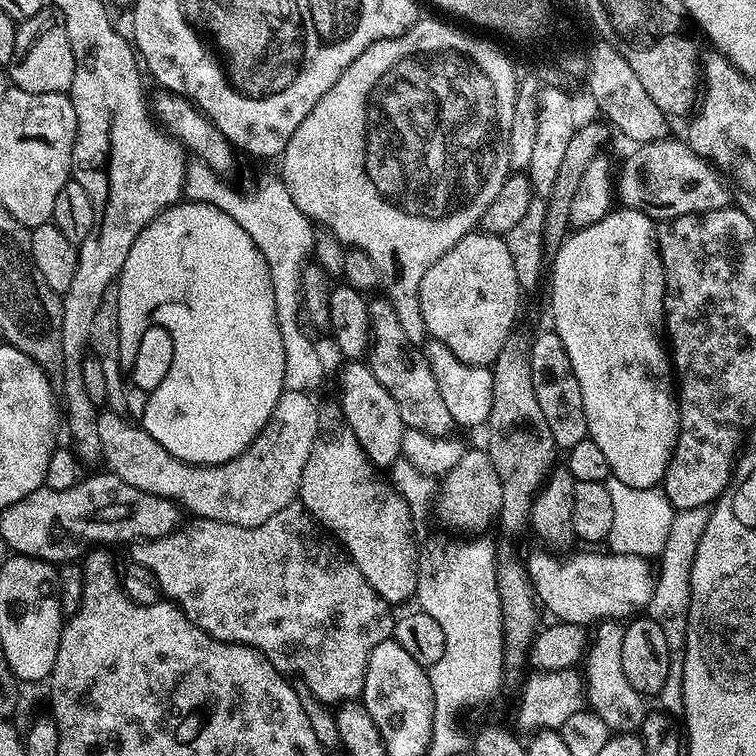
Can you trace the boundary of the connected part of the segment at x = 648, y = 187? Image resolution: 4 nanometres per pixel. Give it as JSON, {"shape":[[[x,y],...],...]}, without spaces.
{"shape":[[[672,139],[652,140],[649,144],[639,145],[632,150],[636,152],[625,158],[620,176],[618,172],[614,180],[614,192],[619,203],[651,216],[656,222],[673,220],[691,212],[729,207],[730,192],[721,173],[709,161],[694,154],[692,147],[683,139]]]}

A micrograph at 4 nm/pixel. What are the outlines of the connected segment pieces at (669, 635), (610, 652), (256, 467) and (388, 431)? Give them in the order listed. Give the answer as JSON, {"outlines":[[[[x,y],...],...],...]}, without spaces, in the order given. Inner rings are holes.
{"outlines":[[[[694,507],[689,510],[677,509],[673,516],[672,524],[664,549],[658,558],[657,582],[652,602],[646,609],[647,617],[658,622],[666,634],[667,645],[674,654],[681,653],[684,649],[686,628],[688,626],[690,606],[690,572],[693,569],[694,556],[697,553],[697,544],[709,521],[711,509],[709,507]]],[[[604,622],[597,628],[600,629],[596,636],[594,632],[594,639],[586,652],[586,663],[582,668],[582,676],[586,681],[587,707],[598,718],[602,718],[602,722],[606,722],[609,730],[620,734],[635,733],[644,721],[646,700],[638,690],[634,690],[634,686],[630,686],[630,682],[626,682],[626,674],[622,671],[622,638],[625,625],[620,622]]],[[[284,391],[278,398],[266,426],[250,442],[250,446],[242,454],[235,456],[225,464],[191,464],[185,460],[174,458],[166,446],[158,446],[154,438],[143,428],[132,424],[123,416],[111,410],[101,411],[98,415],[98,439],[102,441],[102,460],[107,471],[115,472],[122,482],[130,482],[138,490],[146,494],[161,496],[173,500],[185,513],[193,512],[193,517],[202,520],[217,520],[234,526],[262,526],[269,518],[274,518],[278,510],[290,506],[299,497],[302,472],[306,460],[314,447],[316,435],[319,432],[319,412],[317,402],[306,392]]],[[[348,362],[343,365],[344,373],[340,376],[340,397],[338,403],[345,422],[349,424],[350,430],[357,435],[362,450],[377,469],[391,469],[392,463],[401,459],[400,446],[404,423],[402,414],[398,414],[398,402],[390,398],[386,386],[374,378],[372,369],[364,362]]]]}

